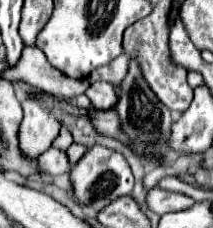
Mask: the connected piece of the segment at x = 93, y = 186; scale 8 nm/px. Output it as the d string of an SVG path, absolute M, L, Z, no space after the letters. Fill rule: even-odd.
M94 145L74 167L70 173L70 181L74 187L74 195L80 199L80 203L94 207L96 211L104 209L108 203L112 203L114 199L122 197L122 195L130 195L132 185L134 185L134 177L130 171L128 161L124 159L122 153L116 153L108 147L102 145Z

